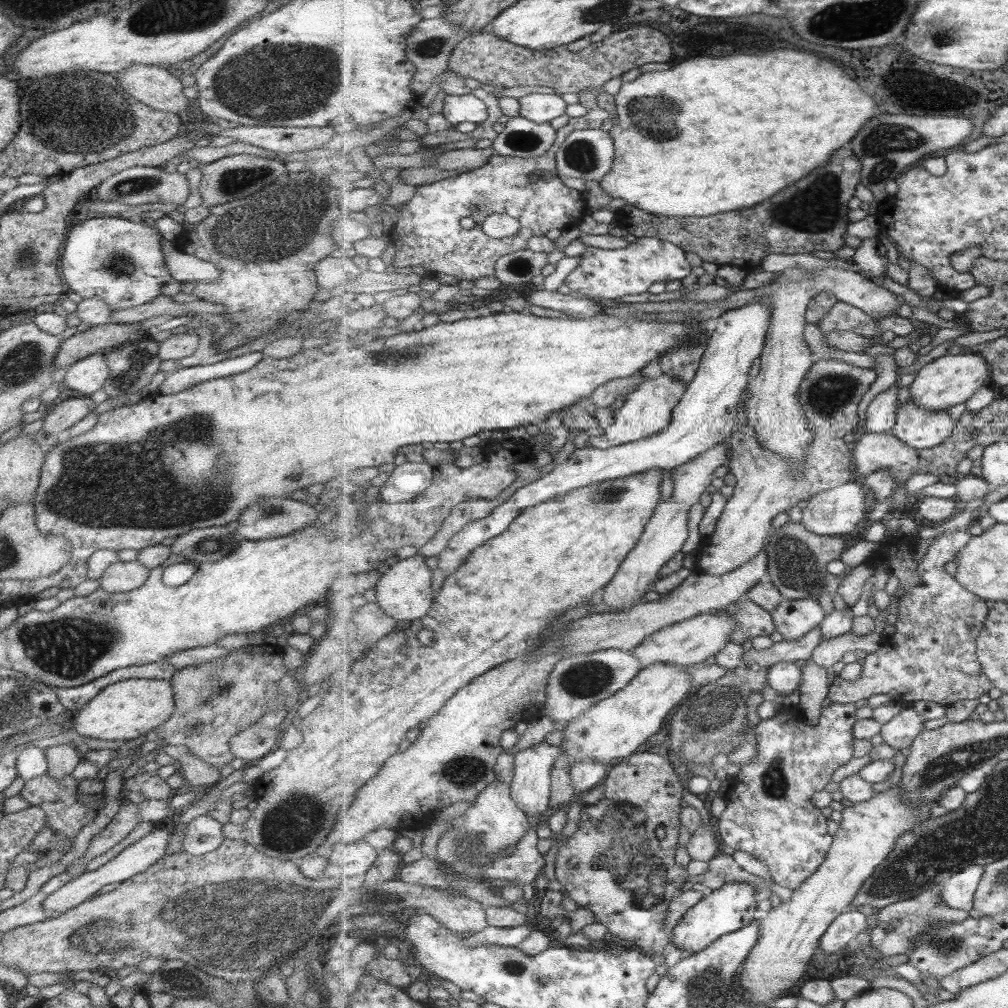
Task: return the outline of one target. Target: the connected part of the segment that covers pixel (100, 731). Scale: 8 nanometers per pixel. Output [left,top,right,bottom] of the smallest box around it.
[74,678,174,741]

